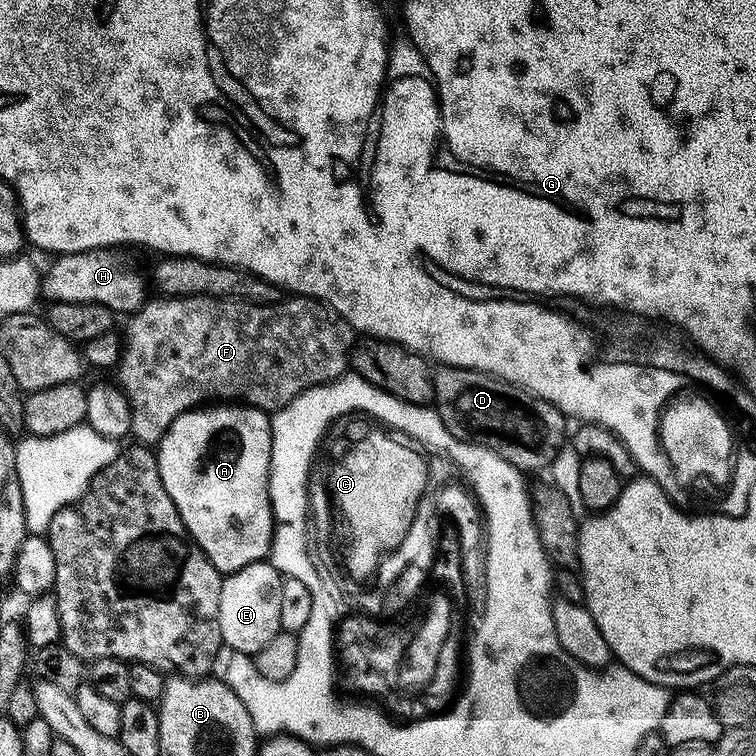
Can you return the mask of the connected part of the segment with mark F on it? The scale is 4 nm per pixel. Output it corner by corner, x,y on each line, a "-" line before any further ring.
292,294
277,304
257,304
250,300
219,296
156,299
160,300
149,299
137,312
127,317
128,325
122,329
123,352
114,368
118,387
132,407
132,427
135,435
144,439
141,441
159,441
182,413
191,412
209,402
239,402
244,406
263,408
269,414
274,413
300,392
316,384
328,384
349,371
350,344
340,333
341,325
321,301
311,296

